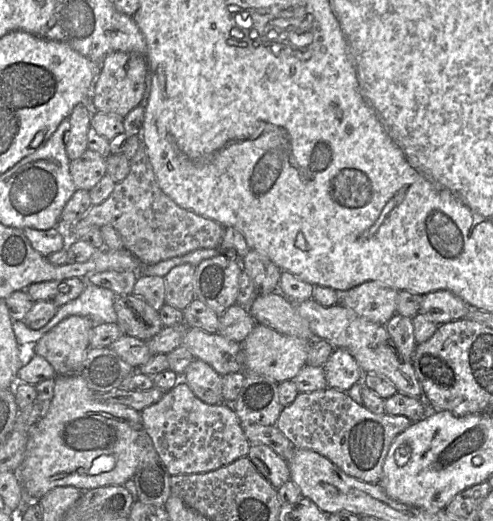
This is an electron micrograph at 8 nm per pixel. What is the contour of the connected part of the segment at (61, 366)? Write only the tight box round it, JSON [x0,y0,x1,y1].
[29,316,94,376]

